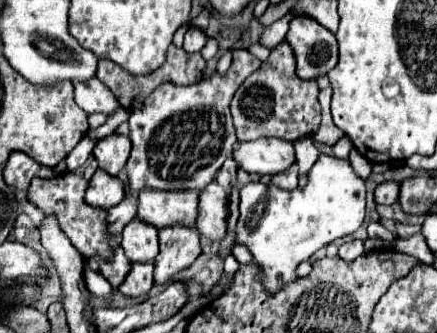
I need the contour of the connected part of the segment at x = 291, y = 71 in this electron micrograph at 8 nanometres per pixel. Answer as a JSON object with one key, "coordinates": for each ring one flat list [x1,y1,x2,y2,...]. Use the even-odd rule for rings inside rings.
{"coordinates":[[287,42,275,46,269,58,255,70,235,92,233,98,233,122,237,128,237,140,249,142,261,136,275,136,287,142,295,142,305,136,313,136,319,128,321,108,317,102,317,82,301,80,295,74,295,56]]}

